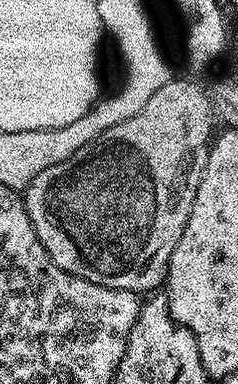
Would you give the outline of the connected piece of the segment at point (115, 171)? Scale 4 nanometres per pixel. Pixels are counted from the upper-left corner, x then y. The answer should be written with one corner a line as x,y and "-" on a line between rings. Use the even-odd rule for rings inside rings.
173,78
166,82
166,86
158,86
158,90
154,90
154,94
150,94
150,102
146,102
146,106
142,106
142,110
138,110
138,114
134,114
134,118
126,118
126,122
118,122
118,126
110,126
110,130
106,130
106,134
98,134
98,138
94,138
94,142
82,146
82,150
78,150
78,154
70,154
70,158
66,158
66,162
58,162
58,166
50,166
50,170
42,170
42,174
38,174
38,178
31,180
22,192
26,214
30,214
30,222
38,234
42,246
46,246
50,258
54,258
57,266
67,272
73,272
76,276
86,278
98,286
137,294
155,293
159,289
156,287
159,284
161,287
165,283
168,263
186,230
192,203
196,197
198,186
202,182
202,170
208,161
208,149
214,139
212,120
214,121
214,109
205,89
203,92
198,85
191,84
188,80

